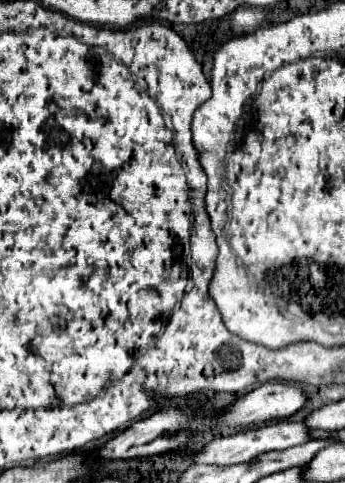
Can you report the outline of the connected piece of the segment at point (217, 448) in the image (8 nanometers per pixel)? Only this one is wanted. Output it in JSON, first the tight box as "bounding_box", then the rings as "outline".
{"bounding_box":[192,420,308,466],"outline":[[[280,420],[280,422],[270,422],[266,426],[254,428],[254,430],[246,430],[246,432],[238,432],[234,436],[226,436],[226,438],[214,438],[210,444],[206,444],[192,460],[194,464],[214,464],[214,466],[234,466],[234,464],[244,464],[254,460],[258,454],[264,452],[272,452],[272,450],[286,450],[298,444],[308,442],[308,428],[302,422],[288,422],[288,420]]]}

